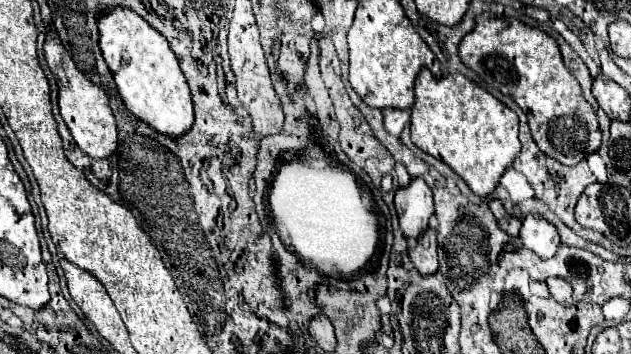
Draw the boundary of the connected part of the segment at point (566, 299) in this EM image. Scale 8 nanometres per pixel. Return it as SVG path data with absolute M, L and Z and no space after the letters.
M548 278L546 284L548 284L548 290L550 290L550 294L552 294L552 298L556 302L560 302L562 306L572 306L574 304L572 288L570 288L570 284L566 284L566 280L562 280L562 278Z

